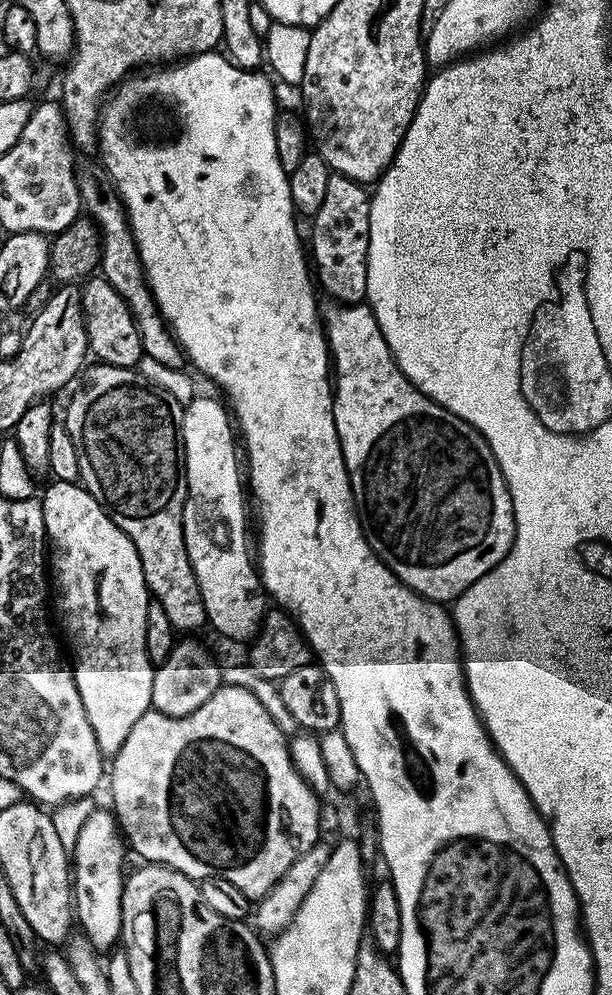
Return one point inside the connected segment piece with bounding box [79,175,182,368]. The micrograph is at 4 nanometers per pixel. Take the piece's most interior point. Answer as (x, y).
(119, 263)

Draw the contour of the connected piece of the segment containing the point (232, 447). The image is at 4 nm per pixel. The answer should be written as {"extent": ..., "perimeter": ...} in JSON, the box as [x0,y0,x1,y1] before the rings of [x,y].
{"extent":[184,394,266,642],"perimeter":[[[197,394],[189,404],[184,405],[184,473],[188,479],[188,497],[184,503],[184,537],[186,554],[194,566],[194,578],[198,578],[198,590],[202,594],[208,624],[216,627],[228,640],[248,642],[262,627],[266,615],[266,593],[260,583],[253,553],[252,556],[248,553],[248,512],[244,509],[246,488],[242,483],[241,461],[240,464],[236,461],[238,444],[237,441],[236,444],[232,441],[234,424],[230,419],[229,409],[221,401],[220,404],[212,396]]]}

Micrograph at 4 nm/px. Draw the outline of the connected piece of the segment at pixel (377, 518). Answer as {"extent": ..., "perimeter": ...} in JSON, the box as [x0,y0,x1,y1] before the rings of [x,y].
{"extent":[322,302,516,605],"perimeter":[[[332,302],[329,305],[328,309],[326,307],[323,309],[322,319],[328,338],[330,364],[334,369],[334,395],[332,397],[334,422],[338,430],[348,477],[352,483],[352,497],[358,502],[362,501],[362,527],[365,536],[368,537],[368,545],[372,547],[376,557],[407,588],[414,590],[420,596],[425,596],[427,600],[447,605],[460,597],[474,582],[478,582],[478,578],[482,578],[482,574],[494,570],[494,566],[498,566],[498,562],[502,562],[502,558],[506,558],[506,554],[512,548],[516,537],[516,523],[514,522],[514,506],[510,498],[508,484],[504,481],[500,464],[496,461],[496,456],[490,450],[490,446],[485,442],[484,435],[462,418],[455,416],[450,410],[446,410],[438,402],[431,400],[425,392],[420,392],[407,380],[404,373],[400,371],[400,367],[397,366],[396,359],[392,357],[390,346],[386,346],[386,338],[367,303],[339,304]]]}

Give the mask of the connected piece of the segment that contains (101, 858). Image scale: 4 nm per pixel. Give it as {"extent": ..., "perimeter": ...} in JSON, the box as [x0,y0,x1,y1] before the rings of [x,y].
{"extent":[74,807,126,950],"perimeter":[[[97,807],[90,814],[78,834],[74,849],[74,916],[78,921],[79,931],[88,937],[97,950],[115,949],[121,939],[122,894],[126,879],[126,841],[115,815],[105,808]]]}

